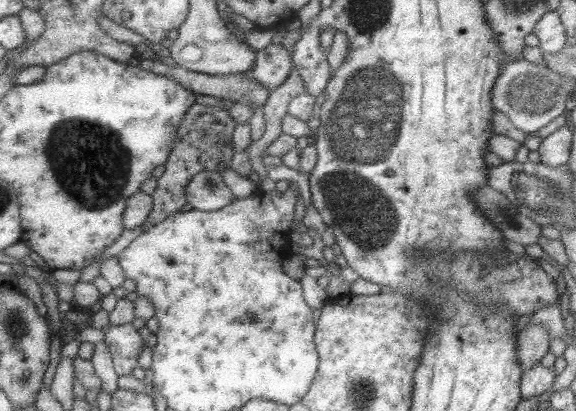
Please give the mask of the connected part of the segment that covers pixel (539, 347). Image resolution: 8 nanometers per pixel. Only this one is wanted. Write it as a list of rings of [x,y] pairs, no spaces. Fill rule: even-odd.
[[[527,325],[524,330],[518,334],[518,343],[516,343],[517,358],[521,370],[528,371],[542,361],[542,357],[549,352],[552,340],[549,339],[549,333],[542,325]]]

